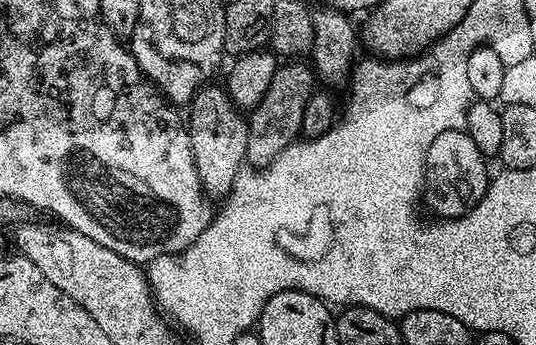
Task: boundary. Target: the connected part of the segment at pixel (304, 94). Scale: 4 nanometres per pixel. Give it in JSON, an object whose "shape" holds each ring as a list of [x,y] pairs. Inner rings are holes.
{"shape":[[[292,58],[281,63],[270,82],[270,90],[266,90],[262,102],[258,102],[258,106],[251,109],[250,115],[247,117],[248,154],[246,160],[249,165],[263,166],[269,164],[273,156],[278,155],[282,150],[286,150],[286,146],[290,146],[301,135],[302,114],[306,111],[306,102],[311,98],[314,91],[314,85],[312,85],[312,80],[314,82],[313,65],[308,62],[303,64],[302,60]]]}

